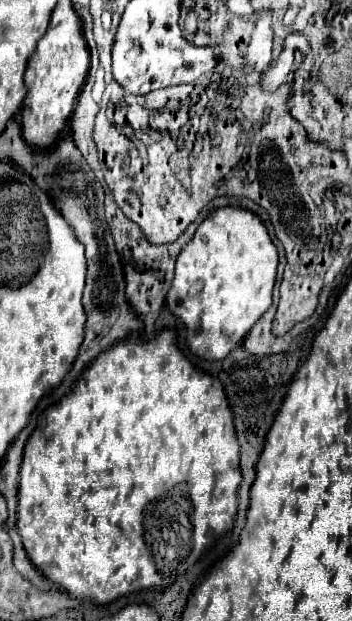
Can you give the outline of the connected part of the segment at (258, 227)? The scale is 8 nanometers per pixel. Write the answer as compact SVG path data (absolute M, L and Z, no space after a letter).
M219 207L181 249L175 277L167 293L167 307L185 323L191 351L203 359L219 361L243 341L251 325L269 309L277 277L277 249L263 221L249 209Z

